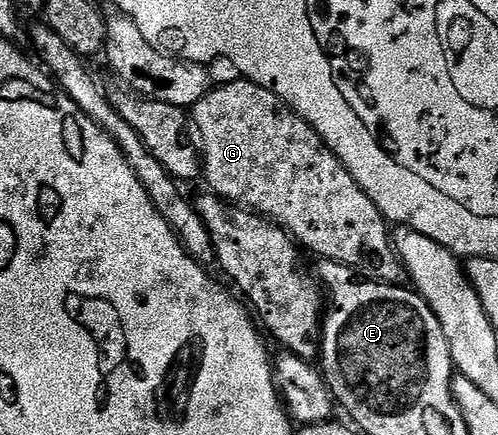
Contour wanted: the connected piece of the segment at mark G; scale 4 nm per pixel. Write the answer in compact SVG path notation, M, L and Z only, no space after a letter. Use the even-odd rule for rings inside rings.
M238 77L230 83L223 84L222 87L214 87L203 96L203 98L191 108L191 123L201 134L201 139L205 142L205 151L203 147L203 179L209 182L208 190L214 195L220 195L222 199L229 203L236 203L238 207L246 208L256 214L264 215L266 219L272 219L278 227L285 228L294 240L302 248L314 251L317 257L321 259L330 259L336 263L347 265L355 269L358 275L365 276L366 279L376 279L379 283L404 284L407 279L405 264L401 261L401 256L397 254L397 248L394 244L391 234L390 224L387 222L381 210L363 193L363 189L351 177L351 173L339 161L336 153L329 150L329 147L321 138L319 133L303 117L299 117L290 109L285 102L281 100L280 95L271 93L271 89L263 89L263 85L255 85L249 79Z

